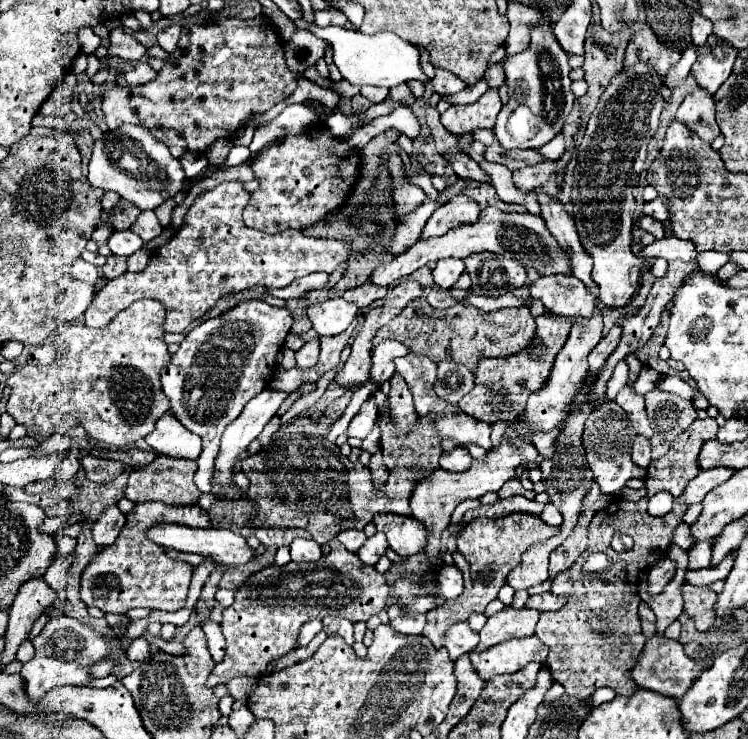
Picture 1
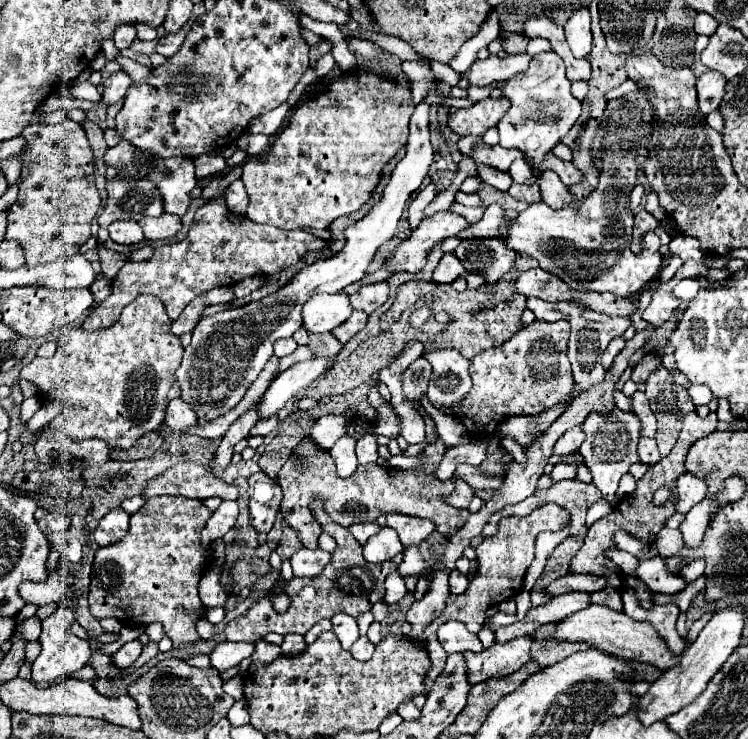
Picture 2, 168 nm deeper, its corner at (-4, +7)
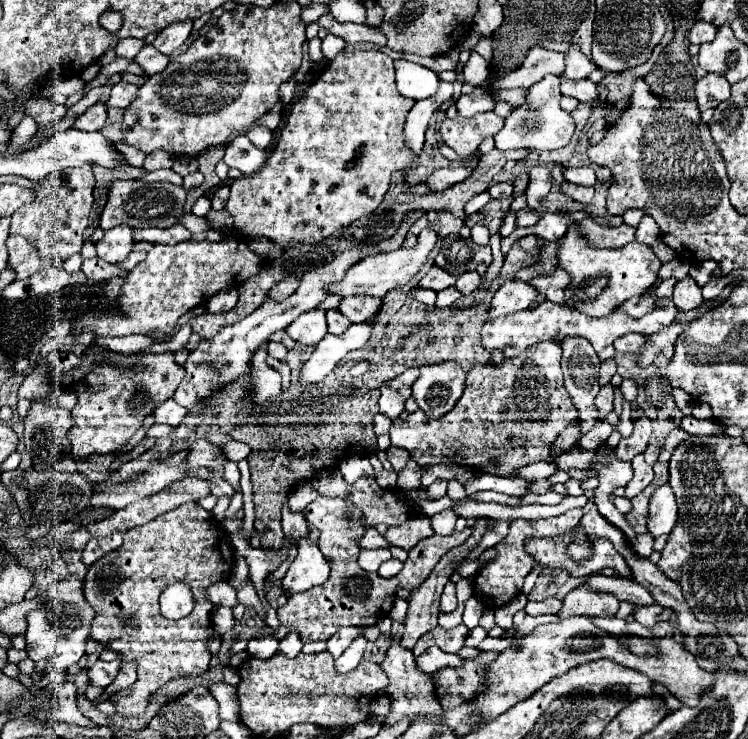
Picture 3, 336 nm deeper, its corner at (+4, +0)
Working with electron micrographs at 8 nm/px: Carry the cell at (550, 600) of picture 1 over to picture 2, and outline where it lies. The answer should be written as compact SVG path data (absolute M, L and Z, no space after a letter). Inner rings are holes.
M568 573L560 579L556 579L554 583L550 583L550 587L546 589L552 597L556 595L564 595L564 593L572 593L572 591L586 591L586 593L596 593L606 589L608 583L604 577L600 575L592 575L592 573Z

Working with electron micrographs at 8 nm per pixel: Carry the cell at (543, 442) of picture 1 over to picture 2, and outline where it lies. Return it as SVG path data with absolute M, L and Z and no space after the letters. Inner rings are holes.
M582 425L568 429L554 445L554 455L568 455L568 453L576 453L580 449L584 441L584 429Z

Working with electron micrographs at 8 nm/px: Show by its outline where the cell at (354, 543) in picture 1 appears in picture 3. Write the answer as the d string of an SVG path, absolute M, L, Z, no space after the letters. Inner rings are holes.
M366 528L362 538L358 540L358 548L362 548L362 550L364 548L384 548L384 546L388 546L388 542L382 534L376 532L376 528Z

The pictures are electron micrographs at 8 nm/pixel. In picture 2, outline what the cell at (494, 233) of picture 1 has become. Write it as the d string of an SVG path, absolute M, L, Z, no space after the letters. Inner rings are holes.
M618 109L612 113L608 125L606 125L606 147L600 149L602 153L602 171L600 171L600 183L598 187L586 197L586 201L580 203L576 209L562 209L554 211L546 203L534 203L526 211L518 215L516 221L504 219L504 209L500 205L486 207L486 213L482 221L470 225L460 235L462 239L472 237L498 237L498 225L504 221L510 225L510 237L502 239L510 249L522 251L538 259L540 267L548 273L554 273L562 281L568 283L570 289L578 291L596 291L596 293L614 293L618 297L630 297L638 293L648 281L652 281L660 267L662 267L662 255L660 255L661 242L654 231L642 236L644 251L640 255L634 255L630 251L630 231L632 231L632 211L628 209L630 203L630 191L636 185L636 141L642 137L642 127L646 123L642 121L642 113L634 109Z

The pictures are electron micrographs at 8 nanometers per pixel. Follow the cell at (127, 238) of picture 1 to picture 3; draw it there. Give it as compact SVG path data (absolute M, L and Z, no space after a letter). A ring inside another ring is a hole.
M114 226L110 230L106 230L104 238L96 244L96 252L98 258L116 264L122 262L132 248L132 228L128 226Z

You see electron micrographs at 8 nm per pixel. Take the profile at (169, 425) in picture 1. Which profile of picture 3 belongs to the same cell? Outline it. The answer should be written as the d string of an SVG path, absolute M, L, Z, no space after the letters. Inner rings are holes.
M172 398L166 400L164 404L160 404L154 412L154 418L158 424L170 424L170 426L180 426L186 416L188 416L188 410L180 404L176 404Z

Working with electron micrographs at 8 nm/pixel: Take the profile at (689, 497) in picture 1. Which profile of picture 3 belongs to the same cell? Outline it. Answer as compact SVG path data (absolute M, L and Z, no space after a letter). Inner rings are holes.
M668 484L660 486L652 494L650 510L648 510L648 532L658 538L662 534L672 532L678 522L678 502Z

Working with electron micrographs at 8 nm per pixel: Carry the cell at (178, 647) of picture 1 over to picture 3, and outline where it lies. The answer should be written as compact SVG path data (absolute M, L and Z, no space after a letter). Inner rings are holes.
M216 682L210 692L220 704L221 720L239 720L237 686L231 686L226 682Z

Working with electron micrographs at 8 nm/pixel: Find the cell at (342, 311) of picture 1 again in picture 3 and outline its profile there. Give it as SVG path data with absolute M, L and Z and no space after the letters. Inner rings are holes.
M320 308L302 312L288 328L288 336L300 344L318 344L328 334L326 312Z

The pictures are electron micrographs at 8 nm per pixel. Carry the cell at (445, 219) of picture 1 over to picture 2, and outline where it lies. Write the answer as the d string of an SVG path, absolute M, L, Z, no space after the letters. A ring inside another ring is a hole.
M438 211L432 217L422 219L420 227L414 229L412 235L404 239L386 259L388 269L392 273L400 273L400 271L418 273L426 265L428 253L436 243L460 233L466 227L468 221L452 211Z

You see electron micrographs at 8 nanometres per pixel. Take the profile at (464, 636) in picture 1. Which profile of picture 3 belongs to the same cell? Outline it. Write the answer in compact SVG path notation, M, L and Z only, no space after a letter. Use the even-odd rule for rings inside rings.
M430 646L420 658L416 658L416 662L420 664L422 672L434 674L434 672L438 672L440 668L446 668L446 666L460 666L460 664L464 664L464 658L458 656L458 654L444 652L444 650L440 650L438 646Z

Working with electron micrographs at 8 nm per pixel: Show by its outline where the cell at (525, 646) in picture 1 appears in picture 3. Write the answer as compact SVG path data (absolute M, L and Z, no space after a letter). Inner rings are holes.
M482 652L474 660L466 660L460 668L440 668L440 672L432 674L434 686L440 688L442 708L450 708L452 704L460 704L464 700L472 700L484 688L484 674L488 666L500 656L498 652Z

